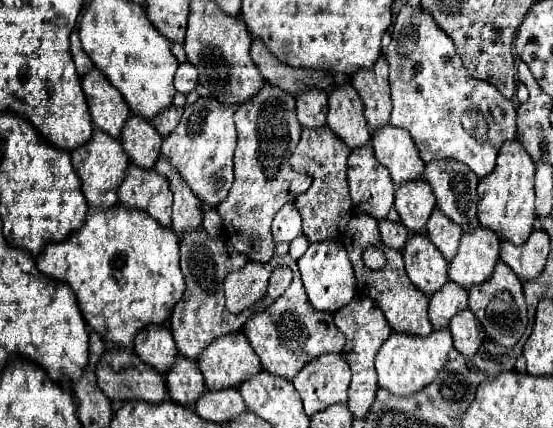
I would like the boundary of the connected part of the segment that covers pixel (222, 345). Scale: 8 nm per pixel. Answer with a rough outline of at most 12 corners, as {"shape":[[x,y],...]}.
{"shape":[[242,333],[212,341],[198,367],[210,391],[262,371]]}

